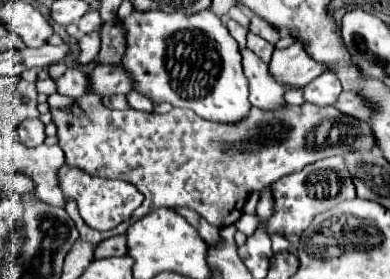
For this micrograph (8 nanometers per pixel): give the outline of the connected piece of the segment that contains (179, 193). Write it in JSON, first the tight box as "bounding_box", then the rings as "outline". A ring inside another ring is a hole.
{"bounding_box":[52,93,374,247],"outline":[[[94,93],[78,99],[78,105],[84,109],[84,117],[70,117],[62,111],[52,109],[52,119],[58,127],[58,141],[66,153],[66,163],[76,165],[90,175],[106,177],[106,179],[122,179],[134,183],[134,187],[144,195],[144,203],[136,209],[132,221],[121,223],[118,227],[110,229],[108,233],[98,233],[96,229],[88,227],[80,217],[75,201],[67,200],[65,210],[72,221],[78,225],[80,239],[90,241],[94,247],[104,239],[114,235],[126,233],[126,229],[144,217],[146,213],[166,207],[188,207],[200,213],[208,223],[216,227],[234,225],[242,217],[242,207],[252,191],[262,191],[274,181],[284,175],[296,173],[306,165],[332,157],[332,155],[346,155],[350,149],[374,149],[374,135],[370,133],[370,125],[366,121],[358,121],[354,117],[346,117],[338,113],[334,107],[316,107],[316,105],[288,105],[280,111],[260,111],[252,107],[248,119],[242,125],[218,125],[198,117],[190,109],[172,109],[166,115],[158,113],[142,113],[142,111],[110,111],[102,105],[102,99]]]}

